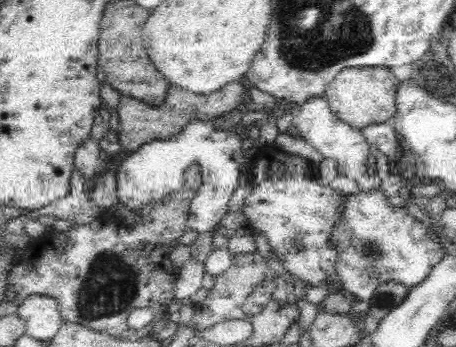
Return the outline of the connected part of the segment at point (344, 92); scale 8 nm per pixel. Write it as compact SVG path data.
M384 67L343 68L326 88L330 109L341 121L361 129L371 124L384 124L397 114L397 96L402 85L390 69Z

